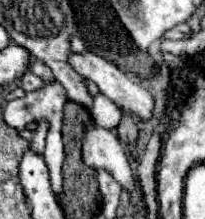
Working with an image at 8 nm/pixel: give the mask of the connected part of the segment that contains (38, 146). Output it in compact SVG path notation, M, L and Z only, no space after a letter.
M41 120L41 122L39 122L39 128L37 128L35 132L25 132L25 134L21 134L21 136L31 142L31 146L33 146L35 152L41 152L43 146L45 146L47 128L49 128L49 122L47 122L47 120Z

